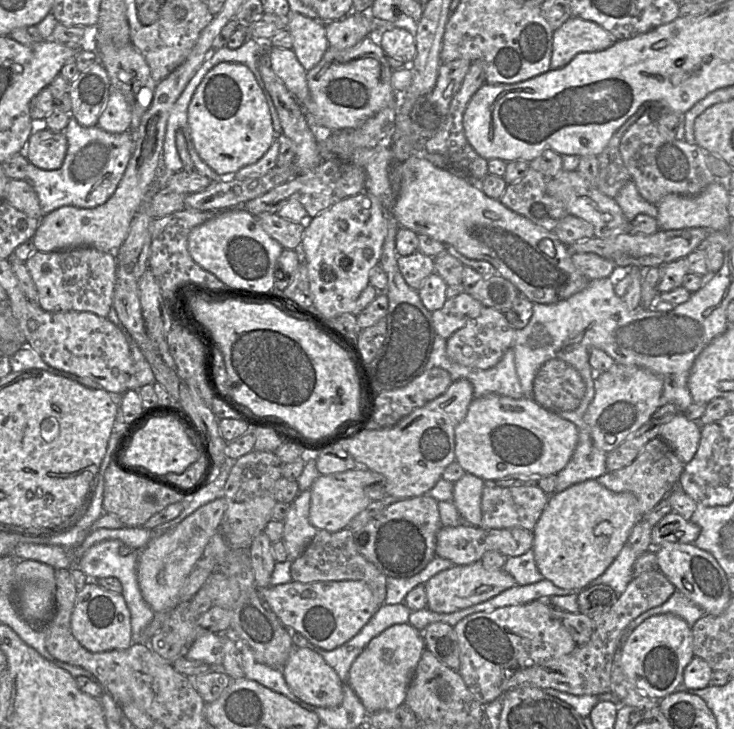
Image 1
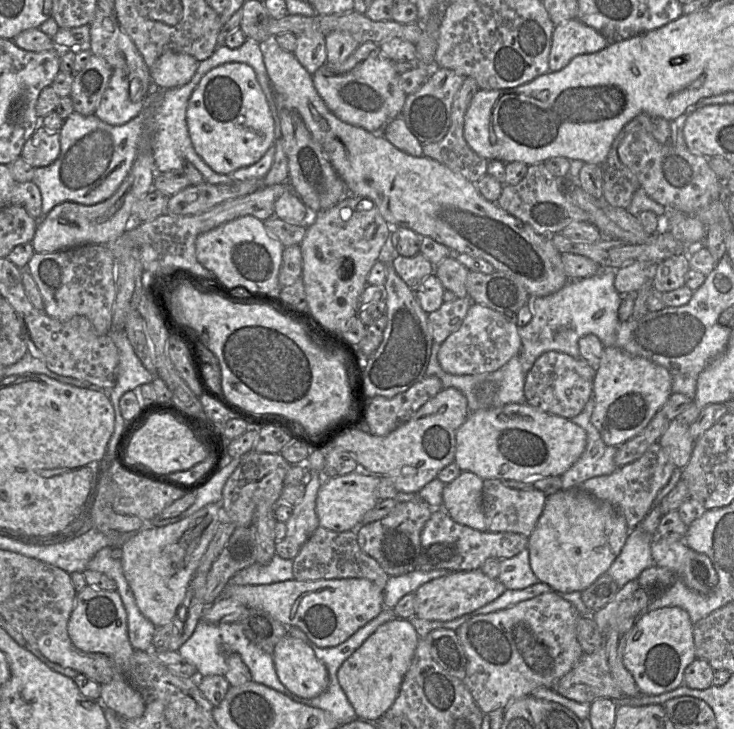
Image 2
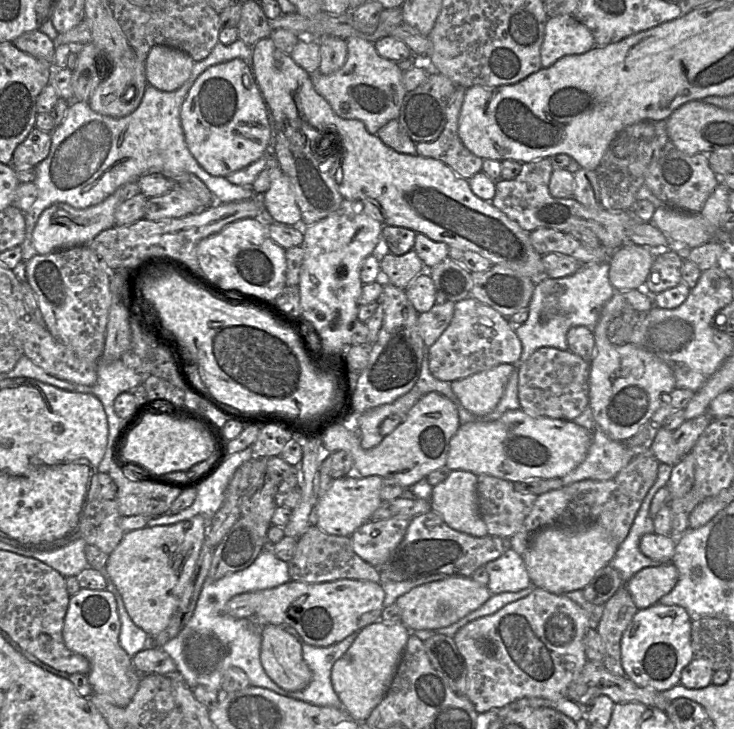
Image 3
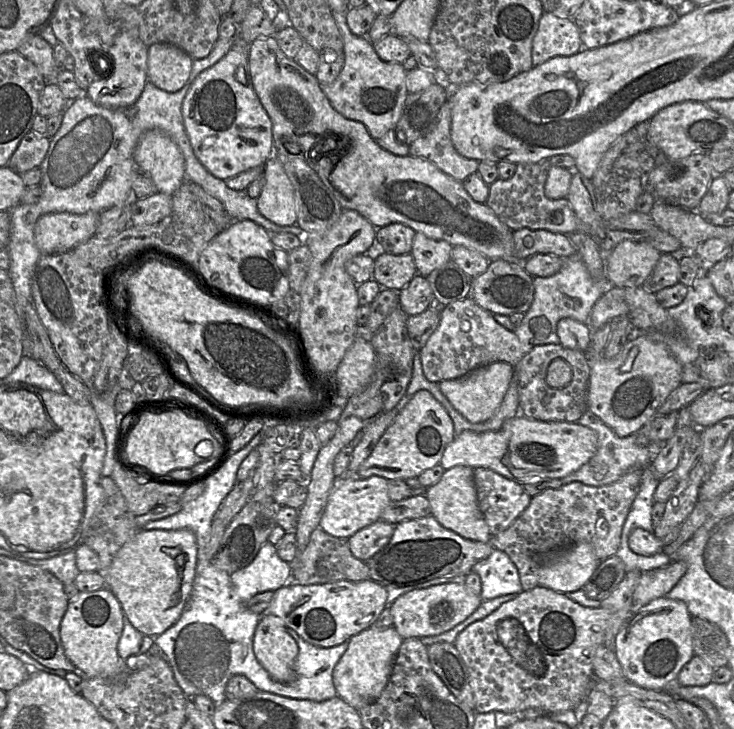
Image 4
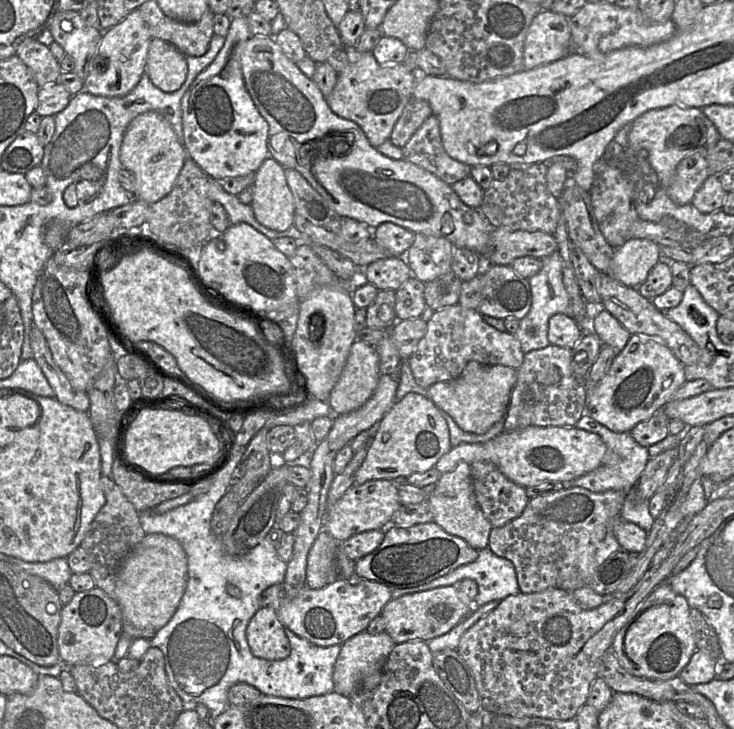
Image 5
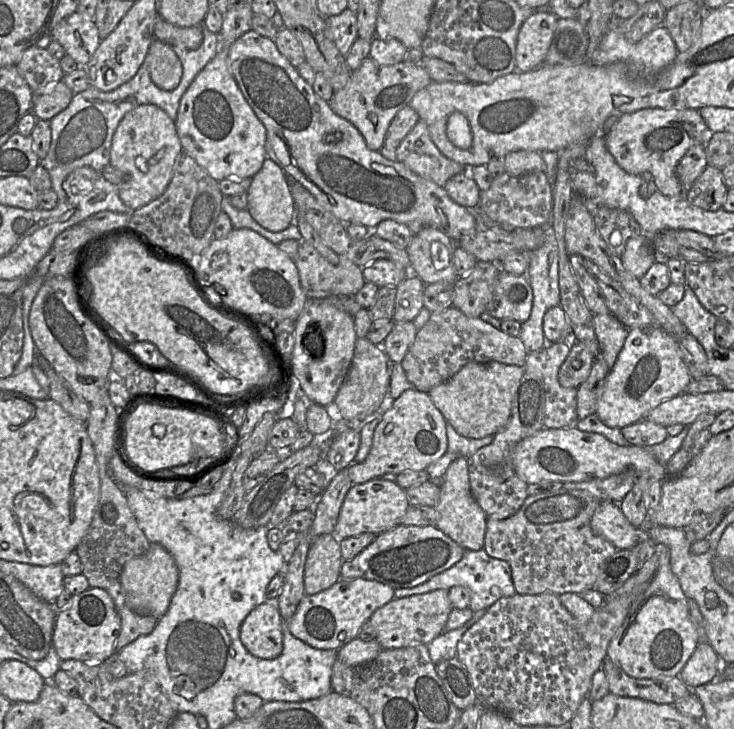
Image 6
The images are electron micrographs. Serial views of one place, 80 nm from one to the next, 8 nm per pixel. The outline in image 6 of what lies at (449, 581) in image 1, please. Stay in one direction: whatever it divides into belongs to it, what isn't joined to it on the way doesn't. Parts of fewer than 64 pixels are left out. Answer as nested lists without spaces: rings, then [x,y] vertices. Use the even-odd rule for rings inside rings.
[[[438,589],[425,594],[395,599],[378,608],[369,618],[376,631],[376,640],[383,649],[406,647],[412,644],[428,644],[444,631],[453,606],[448,590]]]

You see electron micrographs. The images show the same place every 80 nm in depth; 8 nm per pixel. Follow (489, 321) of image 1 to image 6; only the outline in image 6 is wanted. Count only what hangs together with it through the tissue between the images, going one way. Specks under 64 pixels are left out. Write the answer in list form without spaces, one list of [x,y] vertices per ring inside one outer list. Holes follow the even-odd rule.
[[[455,307],[431,314],[426,324],[417,331],[401,366],[407,380],[420,392],[428,393],[434,387],[451,379],[470,362],[501,362],[523,367],[527,352],[522,340],[478,318],[471,318]]]

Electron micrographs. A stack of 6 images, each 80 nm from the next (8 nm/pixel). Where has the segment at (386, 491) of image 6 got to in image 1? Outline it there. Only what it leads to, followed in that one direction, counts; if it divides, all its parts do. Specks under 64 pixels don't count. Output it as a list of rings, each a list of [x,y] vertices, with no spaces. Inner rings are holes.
[[[348,470],[329,475],[319,475],[310,487],[311,500],[309,521],[318,530],[337,532],[348,527],[350,521],[371,503],[365,488],[380,482],[370,471]]]

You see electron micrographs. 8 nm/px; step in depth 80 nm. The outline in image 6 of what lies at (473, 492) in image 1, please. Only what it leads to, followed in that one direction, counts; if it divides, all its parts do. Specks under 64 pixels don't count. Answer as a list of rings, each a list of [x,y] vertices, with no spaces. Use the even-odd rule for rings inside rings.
[[[458,457],[450,464],[443,477],[438,480],[440,496],[435,506],[438,513],[436,528],[465,550],[479,551],[484,547],[487,516],[471,494],[467,459]]]

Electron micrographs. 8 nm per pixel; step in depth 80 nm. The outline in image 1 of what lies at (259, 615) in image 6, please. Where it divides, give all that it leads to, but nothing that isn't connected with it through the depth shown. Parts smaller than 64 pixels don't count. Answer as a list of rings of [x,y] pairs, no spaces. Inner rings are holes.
[[[294,646],[281,671],[290,690],[304,702],[324,708],[342,703],[342,680],[314,650]]]

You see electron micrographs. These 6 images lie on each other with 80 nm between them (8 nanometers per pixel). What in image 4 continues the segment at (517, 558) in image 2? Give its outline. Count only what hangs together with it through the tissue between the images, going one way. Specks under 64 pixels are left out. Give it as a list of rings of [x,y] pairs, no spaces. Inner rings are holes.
[[[494,549],[489,557],[476,563],[471,572],[481,579],[483,601],[524,591],[517,567],[503,551]]]

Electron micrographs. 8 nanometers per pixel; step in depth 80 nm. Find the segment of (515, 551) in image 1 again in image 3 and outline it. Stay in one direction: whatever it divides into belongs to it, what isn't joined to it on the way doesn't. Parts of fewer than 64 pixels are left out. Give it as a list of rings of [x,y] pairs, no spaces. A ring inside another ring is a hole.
[[[431,510],[414,517],[394,553],[387,562],[375,566],[381,582],[402,582],[426,578],[436,574],[471,577],[480,567],[484,567],[504,554],[509,547],[508,538],[487,535],[475,537],[450,528],[440,514]]]

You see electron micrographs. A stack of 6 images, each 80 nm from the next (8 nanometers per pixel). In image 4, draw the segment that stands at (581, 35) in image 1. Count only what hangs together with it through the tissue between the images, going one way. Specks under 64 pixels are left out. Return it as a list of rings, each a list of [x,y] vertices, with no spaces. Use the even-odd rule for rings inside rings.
[[[543,12],[532,40],[533,66],[553,57],[571,56],[582,48],[579,30],[572,19]]]

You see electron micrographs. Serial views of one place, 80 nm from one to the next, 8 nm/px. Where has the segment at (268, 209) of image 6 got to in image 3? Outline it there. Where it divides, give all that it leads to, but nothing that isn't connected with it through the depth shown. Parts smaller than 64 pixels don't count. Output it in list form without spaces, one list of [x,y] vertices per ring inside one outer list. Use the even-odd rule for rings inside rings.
[[[284,173],[272,180],[269,189],[261,196],[267,213],[275,222],[288,226],[299,225],[304,229],[301,222],[301,212],[296,203],[293,186]]]

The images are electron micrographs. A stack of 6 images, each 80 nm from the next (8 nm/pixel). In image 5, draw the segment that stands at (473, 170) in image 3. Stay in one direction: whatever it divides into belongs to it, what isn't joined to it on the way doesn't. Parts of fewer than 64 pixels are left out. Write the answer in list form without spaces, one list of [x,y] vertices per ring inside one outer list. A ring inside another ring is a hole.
[[[431,115],[423,122],[406,145],[402,147],[402,151],[403,159],[431,172],[449,185],[466,178],[471,173],[471,166],[453,159],[445,151],[441,140],[439,120],[435,115]]]

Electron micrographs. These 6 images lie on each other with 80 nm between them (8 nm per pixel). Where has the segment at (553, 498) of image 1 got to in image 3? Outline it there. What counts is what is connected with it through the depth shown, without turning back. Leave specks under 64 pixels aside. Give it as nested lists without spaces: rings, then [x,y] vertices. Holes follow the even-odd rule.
[[[598,524],[576,528],[548,527],[538,532],[522,555],[532,585],[554,594],[583,590],[597,572],[614,558],[619,545]]]

